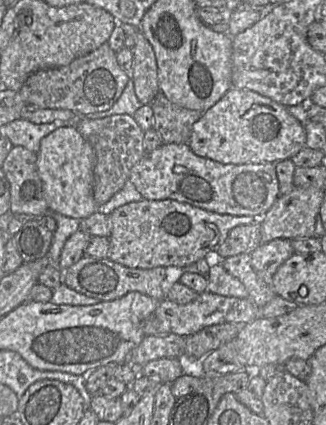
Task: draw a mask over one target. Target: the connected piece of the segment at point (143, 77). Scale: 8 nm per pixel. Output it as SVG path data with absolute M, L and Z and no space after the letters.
M118 21L117 25L120 25L126 35L132 35L135 40L135 45L131 49L133 52L131 80L139 102L142 105L150 105L160 93L157 79L157 63L153 48L140 28Z

